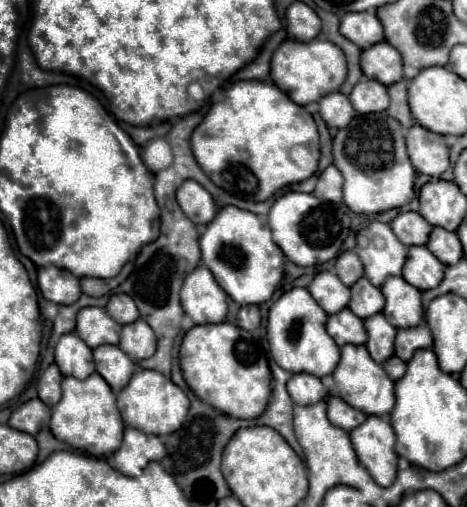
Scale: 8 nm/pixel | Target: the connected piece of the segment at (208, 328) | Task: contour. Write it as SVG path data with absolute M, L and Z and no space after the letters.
M231 322L193 326L179 348L183 378L197 398L233 418L259 418L271 396L267 356L251 332Z

